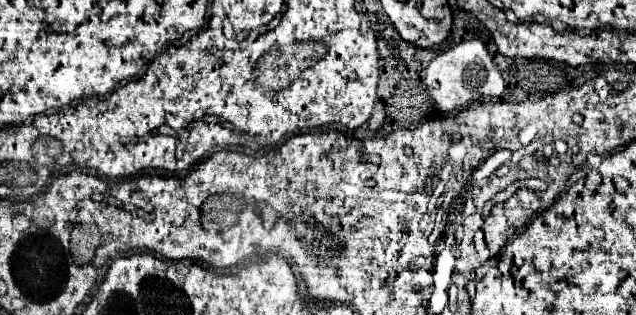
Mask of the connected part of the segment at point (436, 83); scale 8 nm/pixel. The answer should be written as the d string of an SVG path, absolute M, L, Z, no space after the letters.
M469 40L461 42L447 52L433 58L425 70L425 86L429 96L435 100L439 110L451 112L457 108L463 108L483 96L501 96L505 90L505 82L497 66L493 64L491 54L487 52L485 44L481 40Z

